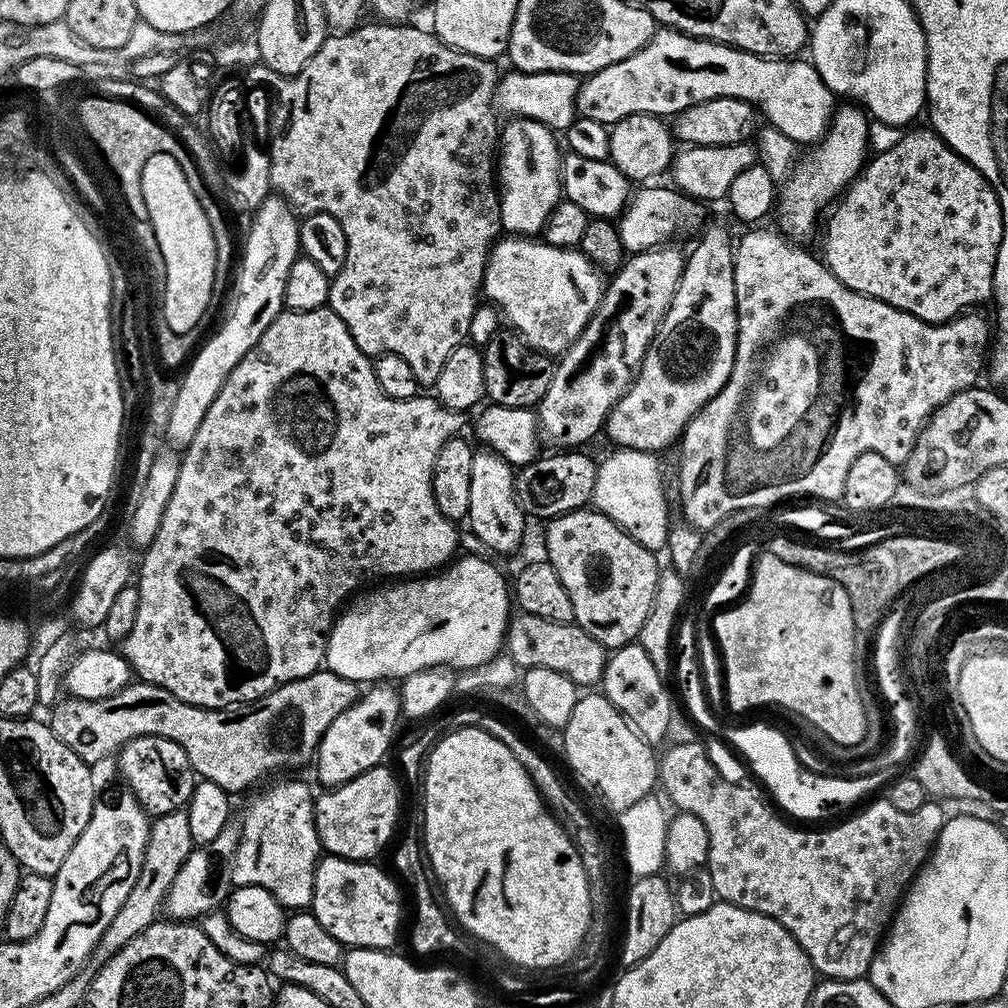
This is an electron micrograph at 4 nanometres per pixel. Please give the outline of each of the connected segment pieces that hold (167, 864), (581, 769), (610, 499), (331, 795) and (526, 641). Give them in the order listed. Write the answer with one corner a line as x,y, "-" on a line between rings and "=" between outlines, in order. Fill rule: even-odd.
184,808
167,812
152,820
138,882
134,882
134,890
130,890
126,902
122,902
122,910
118,910
118,914
114,914
114,922
110,922
110,926
106,926
98,946
92,952
91,963
93,965
105,964
126,942
130,942
130,938
134,938
142,930
146,930
146,926
150,926
158,919
164,907
166,894
170,890
175,876
178,875
178,870
182,870
182,862
186,862
193,847
190,838
190,818
=
581,695
574,706
574,714
570,714
570,722
566,722
562,729
564,735
564,756
568,764
588,784
593,784
602,795
608,799
608,804
615,810
623,810
634,806
644,796
653,791
658,784
658,756
653,745
647,744
637,734
635,728
628,723
627,718
604,697
=
622,448
612,450
603,461
599,461
597,481
591,503
595,511
601,512
606,518
615,522
623,532
628,532
641,546
654,554
667,549
668,531
668,500
664,497
664,476
660,473
659,455
=
378,763
358,774
358,778
350,778
350,782
321,791
321,796
319,793
315,797
316,829
321,849
327,855
372,862
388,843
393,843
392,835
400,820
400,784
395,774
384,767
=
520,614
508,625
506,654
520,670
530,668
558,670
558,674
566,674
566,678
570,678
578,686
584,686
599,685
603,681
604,667
608,665
610,652
603,644
590,638
590,634
586,634
586,630
582,630
575,622
563,624

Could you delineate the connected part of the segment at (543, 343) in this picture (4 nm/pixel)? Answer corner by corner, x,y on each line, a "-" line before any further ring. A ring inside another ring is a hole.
508,234
494,245
482,292
504,311
505,318
513,324
511,327
523,337
529,349
540,353
563,354
579,338
599,306
606,289
606,280
602,277
600,268
580,250
556,248
536,238

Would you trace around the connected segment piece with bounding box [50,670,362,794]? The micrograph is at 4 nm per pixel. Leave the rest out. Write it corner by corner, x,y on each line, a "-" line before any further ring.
321,670
306,678
298,678
294,682
286,682
274,691
259,696
248,704
238,704
231,708
196,708
190,702
182,702
182,698
174,698
170,690
162,690
162,686
154,686
143,682
130,682
118,694
110,694
97,700
77,700
64,698
51,709
50,727
78,758
87,760
89,765
96,766
103,756
115,757
126,742
143,736
161,736
170,742
178,742
182,750
186,750
186,758
192,769
201,780
218,782
222,790
230,794
244,792
251,784
256,784
267,772
276,772
279,768
300,768
311,761
316,754
322,734
355,700
359,700
362,692
357,681
347,680
338,674

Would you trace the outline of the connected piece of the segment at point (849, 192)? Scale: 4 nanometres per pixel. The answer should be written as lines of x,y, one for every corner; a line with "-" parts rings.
913,127
908,130
913,130
913,132
905,131
900,140
894,142
894,146
890,146
890,150
875,153
865,163
860,175
844,190
831,209
831,212
833,212
826,224
822,259
829,271
834,273
848,289
865,296
878,298
879,301
884,301
895,308
901,308
903,311
905,308
910,308
910,314
914,314
920,320
925,320
931,324
946,324
965,310
975,309
972,308
975,304
984,304
987,300
989,303
993,299
994,285
992,279
996,273
996,259
1002,242
1002,234
1006,230
1006,222
1002,218
1000,200
992,185
989,184
982,173
970,161
962,159
940,135
932,131
931,127
923,127

